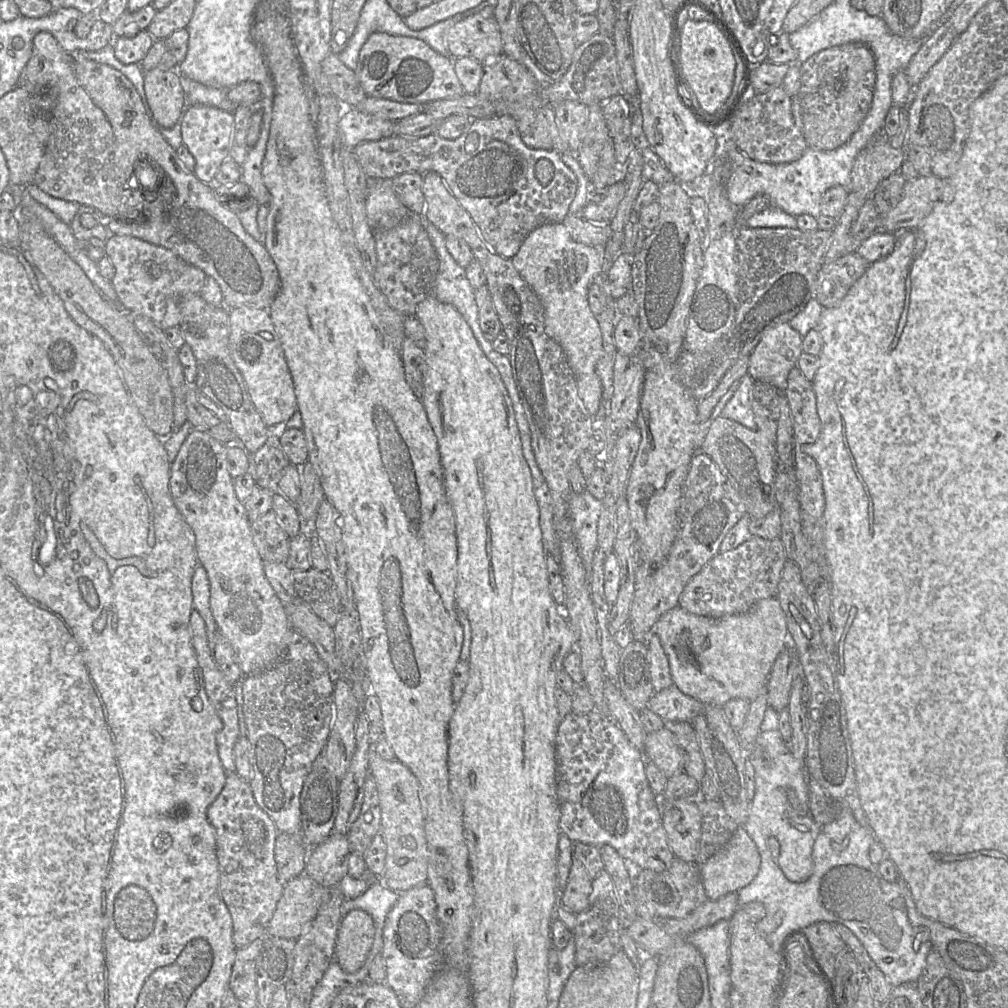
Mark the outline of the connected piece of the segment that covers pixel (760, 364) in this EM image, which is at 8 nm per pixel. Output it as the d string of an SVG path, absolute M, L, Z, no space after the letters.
M788 322L766 331L749 355L750 377L784 392L788 374L803 353L803 338Z

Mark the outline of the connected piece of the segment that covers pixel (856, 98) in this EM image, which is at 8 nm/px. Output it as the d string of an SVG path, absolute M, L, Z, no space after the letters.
M846 43L824 49L799 63L801 86L797 93L802 133L808 148L829 151L845 144L858 130L873 100L875 57L863 43Z

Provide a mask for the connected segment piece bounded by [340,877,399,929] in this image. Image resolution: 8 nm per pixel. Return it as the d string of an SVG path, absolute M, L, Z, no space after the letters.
M379 877L378 882L368 886L359 897L345 899L340 907L341 917L354 909L367 912L373 919L375 929L383 929L387 914L398 900L399 893L388 889Z

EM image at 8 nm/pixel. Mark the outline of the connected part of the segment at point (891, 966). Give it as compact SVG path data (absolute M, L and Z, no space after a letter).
M755 816L748 817L743 824L750 838L755 843L760 854L761 862L757 875L747 886L738 890L739 906L754 901L763 903L766 916L756 922L756 928L769 945L777 952L783 937L791 930L805 927L819 921L829 923L839 922L848 927L861 941L870 957L878 968L885 974L892 986L898 986L906 982L916 983L925 965L928 953L932 949L930 934L926 928L913 926L908 918L905 899L898 881L888 882L879 873L869 855L859 854L856 846L845 850L843 842L848 840L846 825L843 822L832 821L823 826L815 839L812 850L814 868L811 876L804 882L795 883L789 881L771 855L767 847L767 836L764 835L760 821Z

